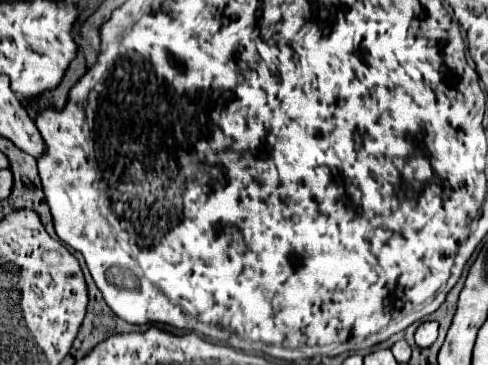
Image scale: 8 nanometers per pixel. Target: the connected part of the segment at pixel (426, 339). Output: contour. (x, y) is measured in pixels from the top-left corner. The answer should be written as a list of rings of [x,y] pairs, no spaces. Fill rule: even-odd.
[[[422,322],[416,330],[416,344],[428,348],[438,338],[438,322]]]

